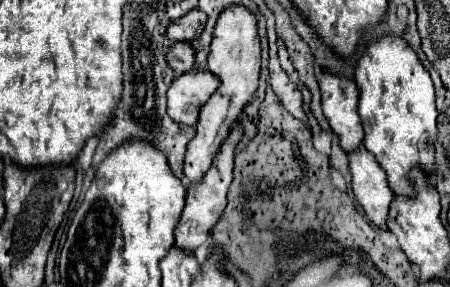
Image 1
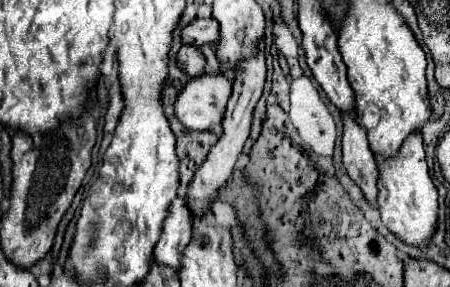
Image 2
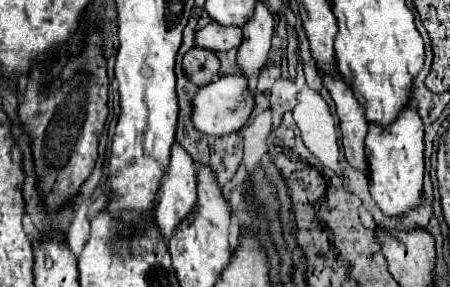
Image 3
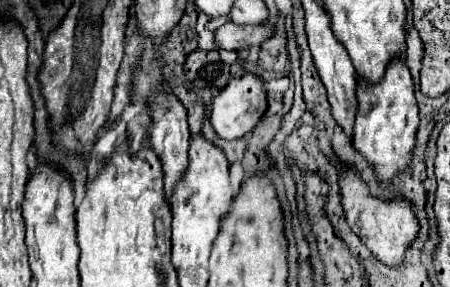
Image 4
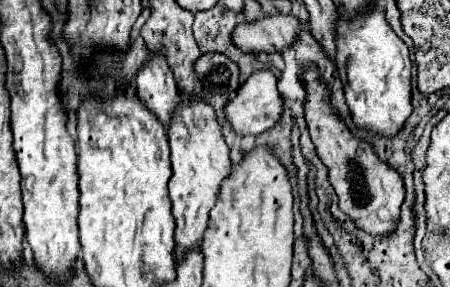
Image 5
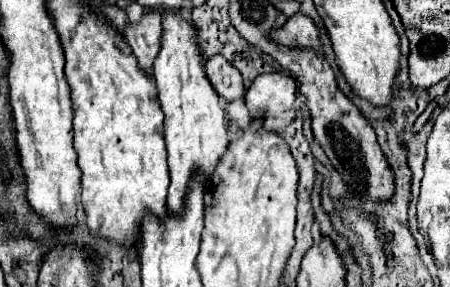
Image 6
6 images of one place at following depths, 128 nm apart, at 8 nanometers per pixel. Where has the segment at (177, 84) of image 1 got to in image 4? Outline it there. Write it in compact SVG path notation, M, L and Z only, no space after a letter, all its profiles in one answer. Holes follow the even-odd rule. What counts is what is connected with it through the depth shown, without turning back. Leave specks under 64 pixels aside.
M246 72L240 78L230 80L214 98L212 98L212 110L210 110L210 124L214 128L214 132L224 138L224 140L236 140L246 136L264 116L266 112L266 90L262 86L262 82L256 78L256 74Z

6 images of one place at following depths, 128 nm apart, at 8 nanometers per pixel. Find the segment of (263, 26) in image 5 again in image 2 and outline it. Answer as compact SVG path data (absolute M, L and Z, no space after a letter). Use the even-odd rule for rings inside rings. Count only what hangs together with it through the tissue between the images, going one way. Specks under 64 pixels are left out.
M212 16L208 18L194 18L188 26L182 28L180 32L182 42L190 46L202 46L206 42L216 42L218 40L218 24Z

